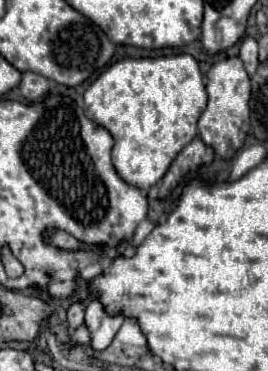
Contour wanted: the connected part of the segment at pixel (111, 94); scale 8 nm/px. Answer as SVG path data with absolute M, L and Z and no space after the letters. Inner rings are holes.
M172 54L172 56L158 56L158 58L122 58L122 60L114 62L106 72L102 72L102 74L98 76L98 80L92 82L90 88L84 92L84 114L86 114L90 120L94 120L94 122L98 122L100 126L104 126L104 128L112 134L112 138L114 138L114 142L116 142L114 148L112 148L114 168L118 170L118 174L120 174L128 184L132 184L132 186L136 186L136 188L140 188L140 190L148 190L150 186L154 186L154 184L166 174L166 170L168 170L170 162L176 158L176 154L178 154L186 144L190 144L190 142L196 138L196 134L198 134L198 126L196 126L196 124L198 124L198 118L200 118L200 114L204 112L206 104L208 104L208 96L206 96L206 88L204 88L203 74L200 72L200 68L198 68L196 58L190 56L190 54Z

